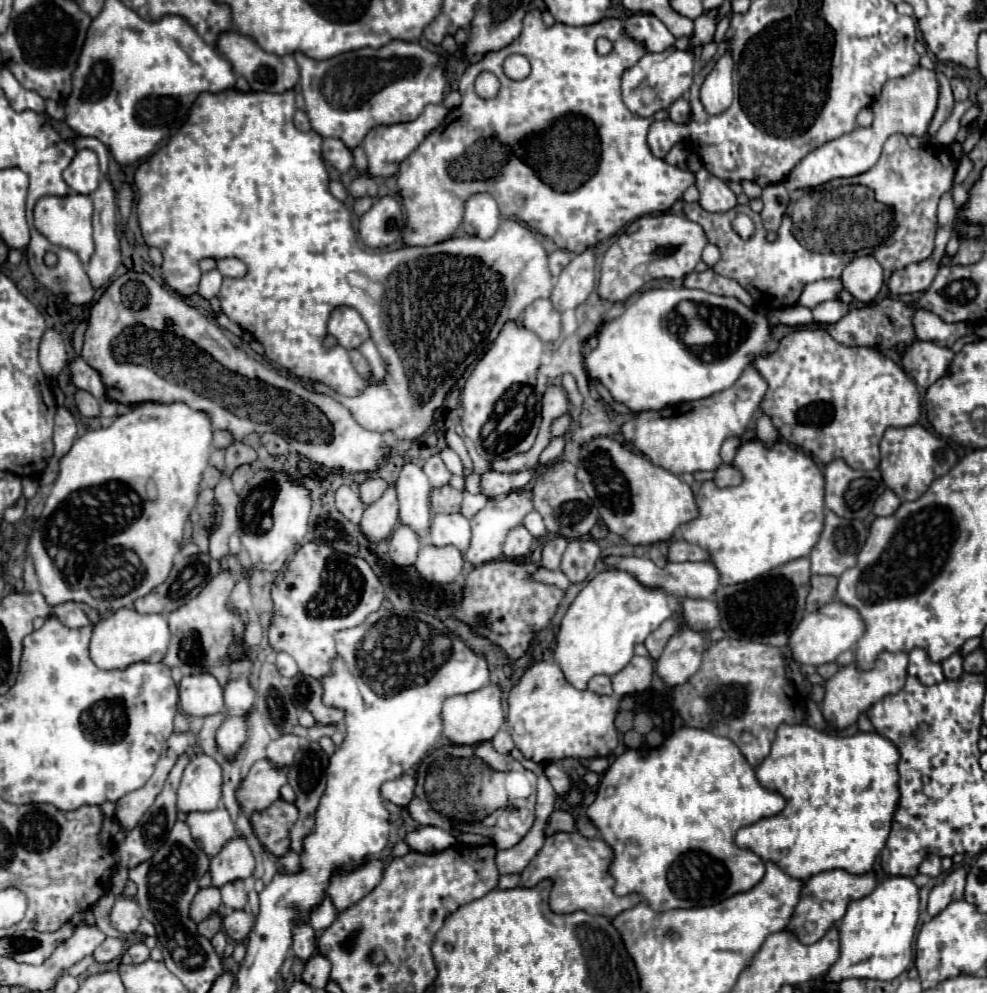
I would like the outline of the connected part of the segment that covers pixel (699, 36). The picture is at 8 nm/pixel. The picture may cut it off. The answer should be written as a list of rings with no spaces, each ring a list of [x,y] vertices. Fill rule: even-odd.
[[[710,9],[710,11],[704,11],[698,19],[694,19],[692,47],[712,41],[714,31],[716,31],[716,17],[718,17],[718,9]]]

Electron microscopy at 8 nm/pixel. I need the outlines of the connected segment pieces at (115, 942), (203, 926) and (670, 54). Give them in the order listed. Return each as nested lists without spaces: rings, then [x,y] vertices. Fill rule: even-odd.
[[[106,937],[96,949],[94,949],[94,959],[98,963],[110,963],[120,959],[124,953],[124,941],[118,937]]]
[[[218,913],[206,917],[202,923],[198,923],[198,933],[208,939],[212,939],[220,929],[222,929],[222,917]]]
[[[668,47],[662,53],[646,53],[638,63],[622,73],[622,99],[624,105],[640,115],[652,117],[660,109],[668,109],[676,99],[684,97],[694,79],[694,53],[692,49],[678,51],[676,47]]]

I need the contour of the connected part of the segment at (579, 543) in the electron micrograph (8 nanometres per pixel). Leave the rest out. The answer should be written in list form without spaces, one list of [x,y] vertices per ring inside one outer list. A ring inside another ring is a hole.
[[[594,539],[570,541],[560,563],[560,571],[570,579],[570,583],[584,581],[588,573],[594,569],[598,557],[600,557],[600,547]]]

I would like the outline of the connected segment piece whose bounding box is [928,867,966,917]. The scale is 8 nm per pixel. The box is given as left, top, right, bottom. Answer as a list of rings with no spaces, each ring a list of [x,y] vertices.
[[[956,867],[950,875],[944,877],[942,883],[938,883],[928,897],[928,913],[930,917],[944,911],[952,901],[964,899],[964,885],[966,885],[966,871],[962,867]]]

